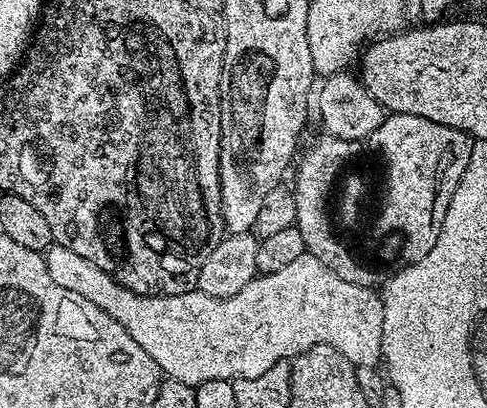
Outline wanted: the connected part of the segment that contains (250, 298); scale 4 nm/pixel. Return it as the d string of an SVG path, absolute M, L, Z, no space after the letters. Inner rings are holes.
M61 243L50 246L45 257L43 267L53 283L67 285L67 291L70 287L73 287L73 291L77 289L76 297L90 307L105 311L119 325L123 325L123 329L131 333L131 337L157 363L158 368L164 374L166 371L170 380L179 383L196 385L216 379L232 381L238 377L259 377L259 373L267 373L271 365L292 360L308 347L320 343L334 347L350 364L361 369L368 368L371 365L368 363L373 363L376 359L378 362L382 358L383 305L380 294L376 290L335 277L307 253L291 261L291 265L279 269L279 273L257 275L243 289L239 289L239 293L225 299L205 295L196 289L184 291L182 295L137 295L134 291L127 290L112 275Z

